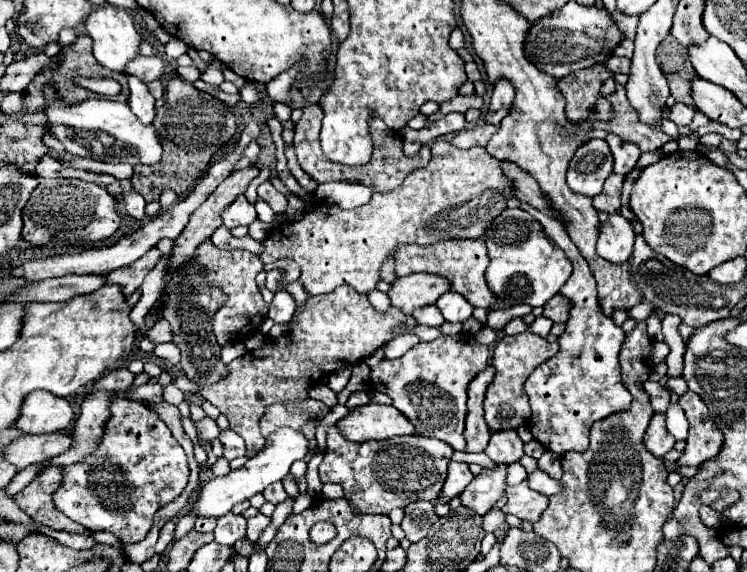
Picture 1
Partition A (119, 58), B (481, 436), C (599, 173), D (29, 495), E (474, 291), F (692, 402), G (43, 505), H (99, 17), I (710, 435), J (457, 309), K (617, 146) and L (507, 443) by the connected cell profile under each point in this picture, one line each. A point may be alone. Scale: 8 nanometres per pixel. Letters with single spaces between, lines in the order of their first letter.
A H
B
C
D G
E
F I
J
K
L

